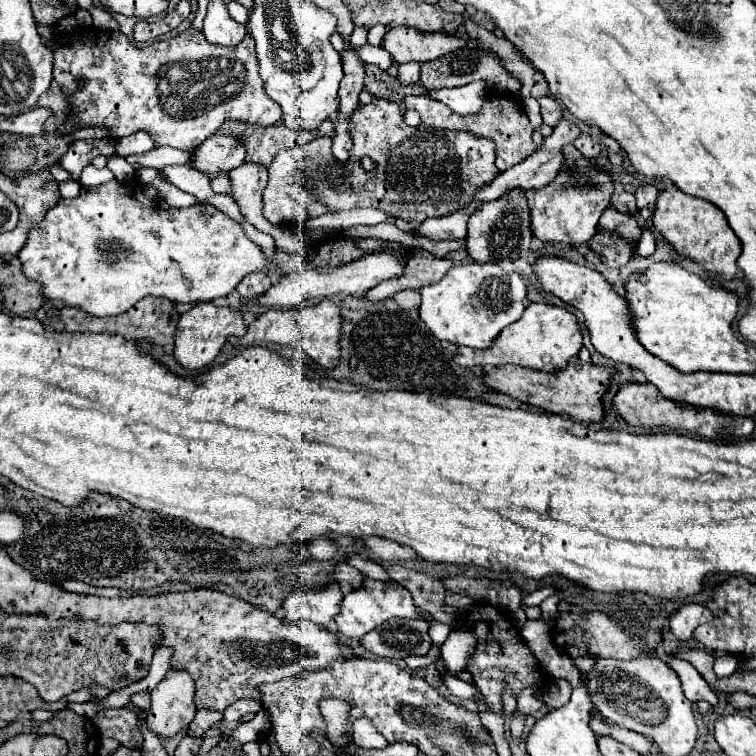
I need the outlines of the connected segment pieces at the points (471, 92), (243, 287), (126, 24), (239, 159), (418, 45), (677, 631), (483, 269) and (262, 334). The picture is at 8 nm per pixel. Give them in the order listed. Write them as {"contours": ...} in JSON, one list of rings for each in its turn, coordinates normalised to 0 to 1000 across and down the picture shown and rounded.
{"contours":[[[[627,108],[614,116],[585,116],[585,119],[561,119],[569,132],[582,132],[606,151],[622,151],[635,146],[635,135],[640,135],[643,108]]],[[[331,362],[328,368],[323,368],[323,373],[317,373],[312,386],[317,389],[320,397],[331,397],[331,394],[347,392],[357,378],[360,378],[360,370],[352,362]]],[[[148,19],[156,29],[159,29],[159,40],[172,50],[172,56],[177,58],[177,61],[183,61],[185,56],[180,56],[177,50],[175,50],[175,34],[183,29],[183,25],[180,22],[167,22],[167,21],[159,21],[159,19]]],[[[283,177],[259,198],[254,198],[251,212],[254,222],[270,228],[278,235],[302,230],[317,217],[323,217],[323,193],[317,193],[312,183],[296,183],[294,177]]],[[[540,37],[513,40],[505,58],[505,63],[516,69],[524,85],[569,82],[614,61],[616,53],[601,45],[587,45],[587,42],[561,45],[556,40],[540,40]]],[[[905,799],[889,817],[886,817],[886,836],[899,849],[913,849],[918,833],[926,825],[934,825],[944,817],[944,812],[929,799]]],[[[659,349],[601,352],[587,370],[556,384],[556,423],[579,450],[593,450],[606,458],[643,463],[653,455],[659,442],[683,426],[696,407],[696,376],[683,360],[669,360]]],[[[426,397],[423,402],[407,405],[407,407],[384,407],[384,410],[354,410],[344,415],[331,431],[328,439],[320,447],[312,447],[310,452],[315,458],[339,458],[352,452],[368,452],[378,458],[389,458],[399,466],[405,466],[418,481],[429,487],[442,487],[450,474],[450,431],[452,431],[452,413],[444,399]]]]}

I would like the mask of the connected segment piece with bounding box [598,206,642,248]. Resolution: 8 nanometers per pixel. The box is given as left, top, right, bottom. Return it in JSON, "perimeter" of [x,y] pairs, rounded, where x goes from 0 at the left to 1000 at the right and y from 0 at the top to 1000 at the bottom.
{"perimeter":[[[804,272],[799,278],[799,283],[794,286],[794,296],[791,296],[796,304],[802,307],[812,307],[817,310],[820,315],[831,317],[833,328],[841,328],[844,320],[847,320],[847,310],[849,310],[849,302],[844,299],[841,294],[841,286],[833,286],[833,283],[823,283],[817,280],[815,275]]]}

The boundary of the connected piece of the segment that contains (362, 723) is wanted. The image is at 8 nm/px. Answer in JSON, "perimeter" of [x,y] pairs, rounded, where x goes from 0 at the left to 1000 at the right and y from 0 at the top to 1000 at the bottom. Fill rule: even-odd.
{"perimeter":[[[471,950],[466,976],[468,976],[468,984],[476,989],[508,989],[513,984],[511,976],[497,966],[489,950]]]}

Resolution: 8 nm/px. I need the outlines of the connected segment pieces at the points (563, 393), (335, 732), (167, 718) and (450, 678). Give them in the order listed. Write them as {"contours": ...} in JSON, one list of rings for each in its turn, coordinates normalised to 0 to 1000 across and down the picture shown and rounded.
{"contours":[[[[757,474],[746,489],[730,492],[730,495],[709,492],[709,489],[698,489],[698,487],[677,484],[677,481],[656,484],[640,492],[638,505],[646,513],[664,519],[680,529],[696,532],[701,537],[709,537],[733,548],[749,548],[751,553],[762,558],[796,558],[799,540],[796,540],[794,526],[802,519],[810,497],[812,497],[812,489],[804,484],[786,484],[783,479],[772,481],[765,474]]],[[[426,923],[423,926],[423,944],[431,955],[431,974],[442,984],[444,992],[452,987],[463,987],[466,979],[458,974],[458,958],[463,950],[463,931],[450,923]]],[[[225,886],[209,910],[198,915],[201,937],[193,947],[193,960],[209,976],[228,976],[246,963],[257,944],[257,902],[249,892]]],[[[585,870],[577,873],[577,886],[579,886],[579,892],[582,892],[582,897],[585,897],[585,902],[587,902],[587,907],[593,910],[595,918],[601,918],[606,923],[616,923],[616,926],[627,926],[630,923],[630,913],[624,910],[624,905],[619,905],[614,899],[608,899],[606,894],[595,892],[590,886],[590,878],[587,878]]]]}

